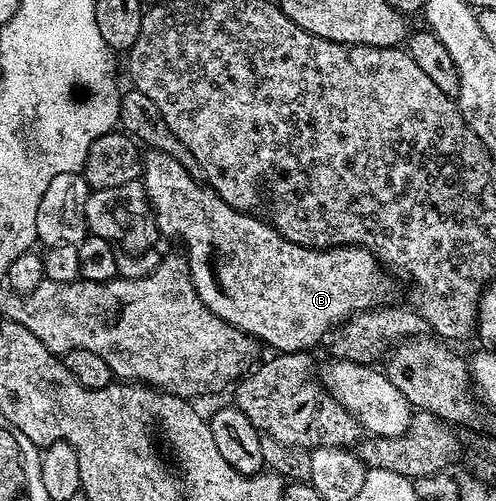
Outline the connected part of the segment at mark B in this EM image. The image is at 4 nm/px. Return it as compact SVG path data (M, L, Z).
M151 150L148 155L141 162L141 181L155 215L158 233L162 237L164 234L167 238L180 238L187 242L185 257L187 265L191 267L191 283L209 314L216 314L242 334L258 338L264 347L272 346L272 351L297 354L307 352L323 337L326 339L351 317L374 311L386 303L383 301L391 290L392 275L374 254L360 246L316 250L310 246L293 244L282 238L275 227L262 217L255 218L259 216L234 210L225 204L225 200L221 200L210 186L197 180L196 175L190 174L180 162L173 160L173 156L160 150Z

